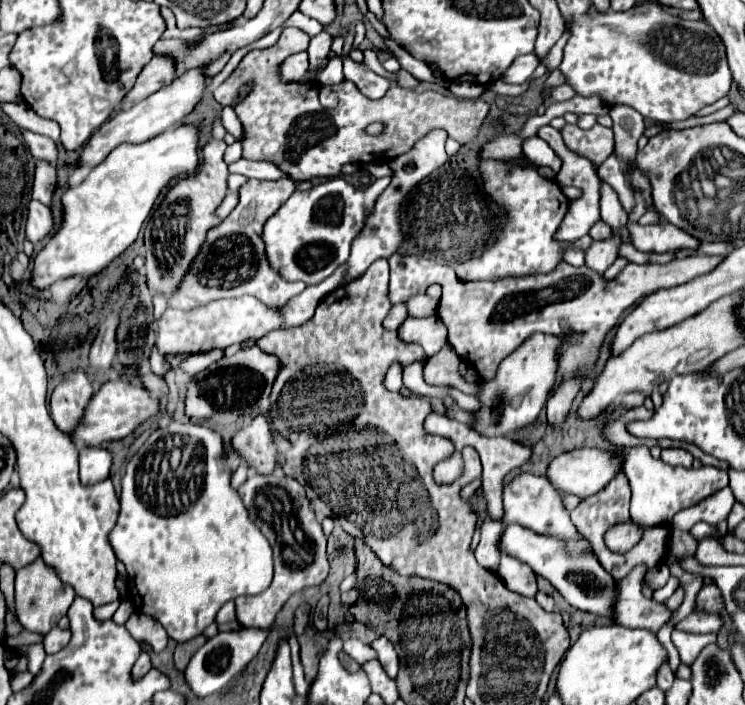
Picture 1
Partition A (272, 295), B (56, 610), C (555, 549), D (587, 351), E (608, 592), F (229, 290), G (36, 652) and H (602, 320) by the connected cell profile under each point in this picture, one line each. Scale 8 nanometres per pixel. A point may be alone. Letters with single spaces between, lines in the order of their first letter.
A F
B
C E
D H
G

